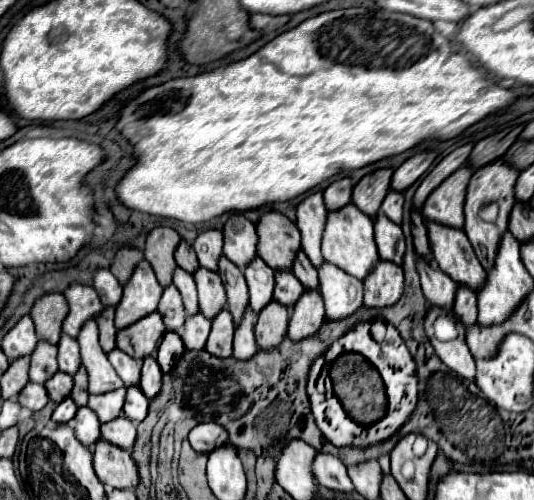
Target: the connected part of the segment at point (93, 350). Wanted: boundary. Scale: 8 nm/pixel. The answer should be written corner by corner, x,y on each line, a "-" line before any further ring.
89,319
89,323
85,323
85,327
81,327
81,335
77,335
77,343
81,347
81,363
89,375
91,393
105,393
105,391
123,387
121,377
115,373
115,369
107,361
105,351
99,347
95,321

